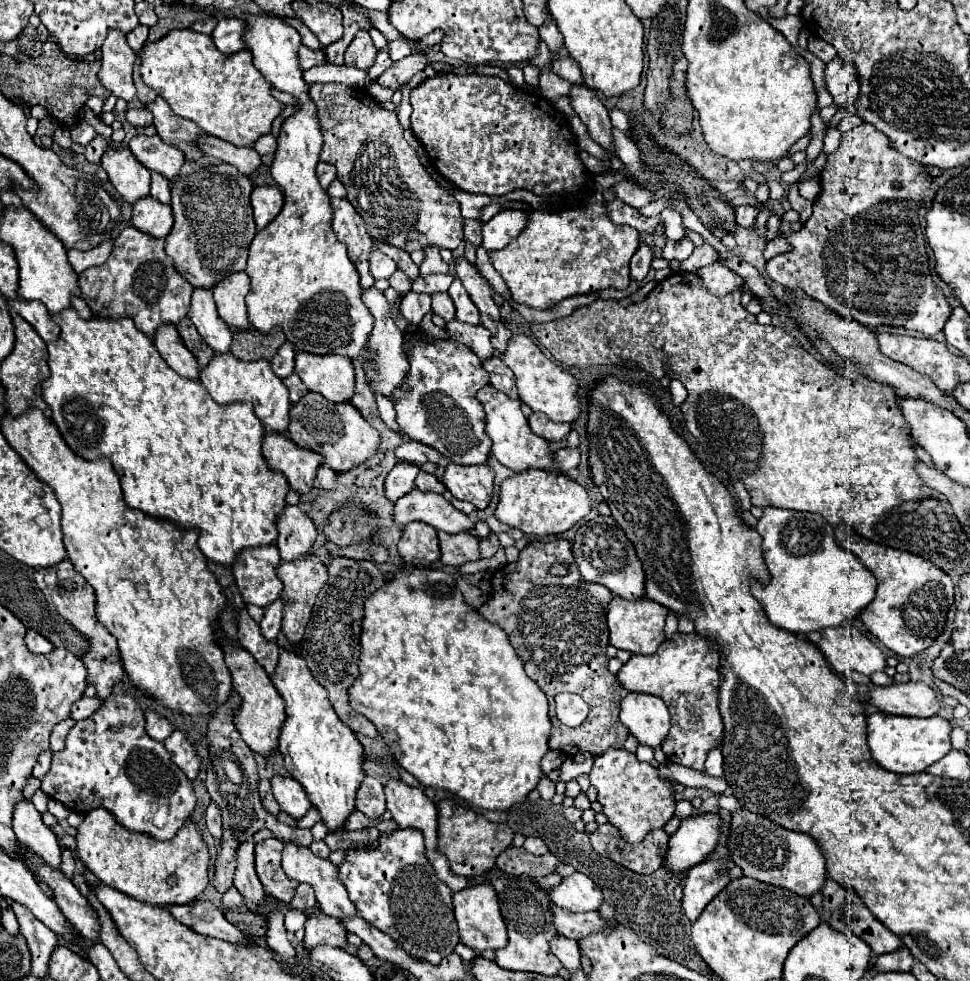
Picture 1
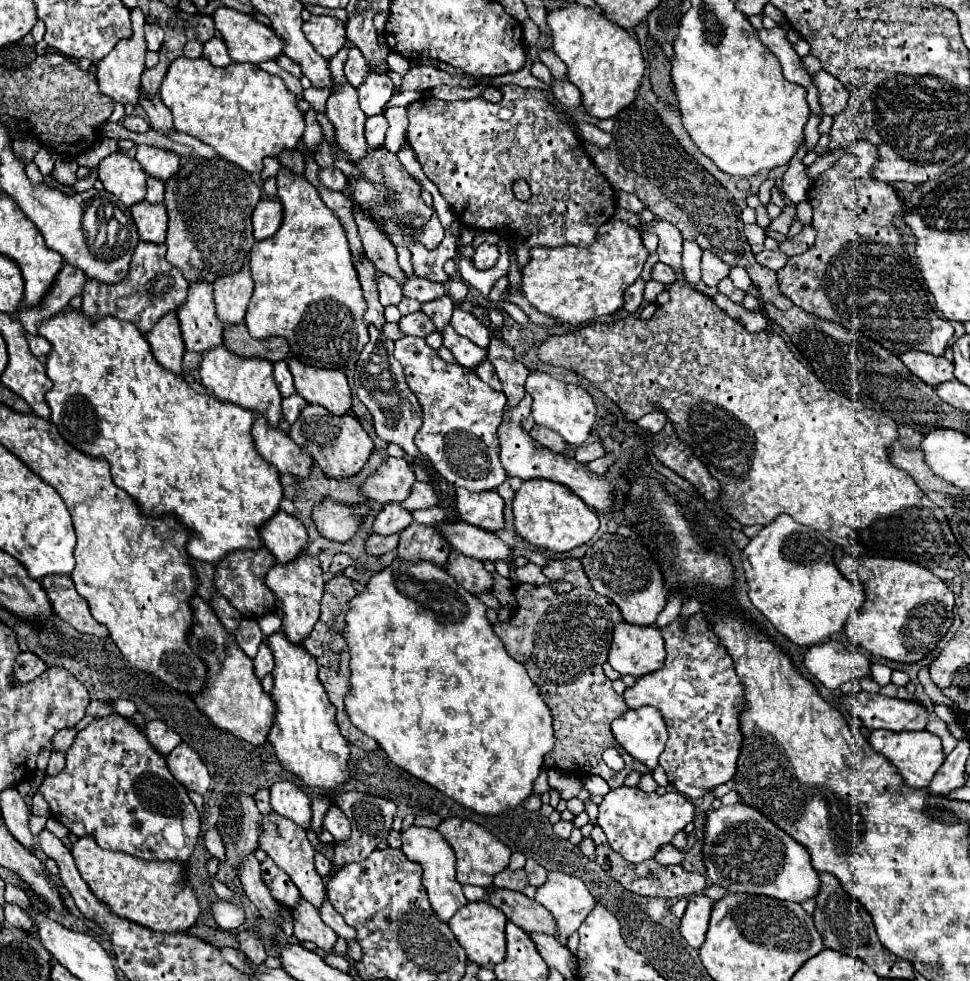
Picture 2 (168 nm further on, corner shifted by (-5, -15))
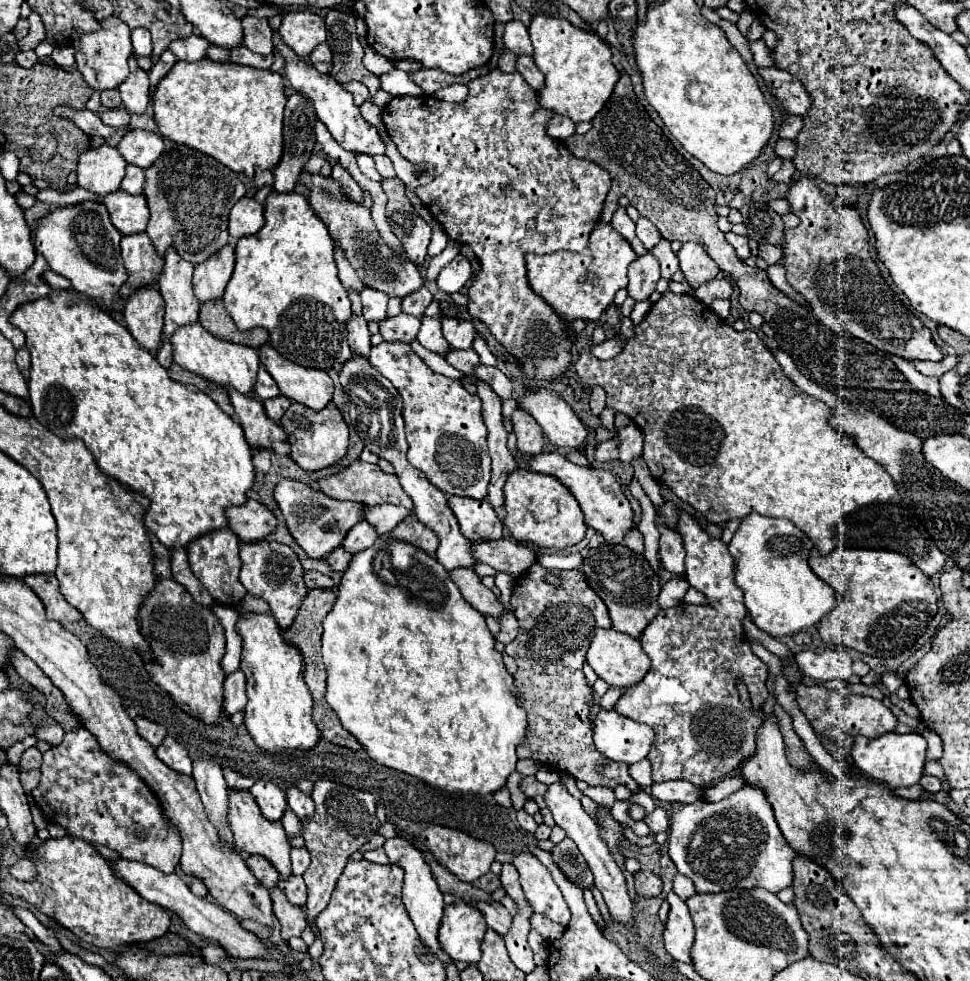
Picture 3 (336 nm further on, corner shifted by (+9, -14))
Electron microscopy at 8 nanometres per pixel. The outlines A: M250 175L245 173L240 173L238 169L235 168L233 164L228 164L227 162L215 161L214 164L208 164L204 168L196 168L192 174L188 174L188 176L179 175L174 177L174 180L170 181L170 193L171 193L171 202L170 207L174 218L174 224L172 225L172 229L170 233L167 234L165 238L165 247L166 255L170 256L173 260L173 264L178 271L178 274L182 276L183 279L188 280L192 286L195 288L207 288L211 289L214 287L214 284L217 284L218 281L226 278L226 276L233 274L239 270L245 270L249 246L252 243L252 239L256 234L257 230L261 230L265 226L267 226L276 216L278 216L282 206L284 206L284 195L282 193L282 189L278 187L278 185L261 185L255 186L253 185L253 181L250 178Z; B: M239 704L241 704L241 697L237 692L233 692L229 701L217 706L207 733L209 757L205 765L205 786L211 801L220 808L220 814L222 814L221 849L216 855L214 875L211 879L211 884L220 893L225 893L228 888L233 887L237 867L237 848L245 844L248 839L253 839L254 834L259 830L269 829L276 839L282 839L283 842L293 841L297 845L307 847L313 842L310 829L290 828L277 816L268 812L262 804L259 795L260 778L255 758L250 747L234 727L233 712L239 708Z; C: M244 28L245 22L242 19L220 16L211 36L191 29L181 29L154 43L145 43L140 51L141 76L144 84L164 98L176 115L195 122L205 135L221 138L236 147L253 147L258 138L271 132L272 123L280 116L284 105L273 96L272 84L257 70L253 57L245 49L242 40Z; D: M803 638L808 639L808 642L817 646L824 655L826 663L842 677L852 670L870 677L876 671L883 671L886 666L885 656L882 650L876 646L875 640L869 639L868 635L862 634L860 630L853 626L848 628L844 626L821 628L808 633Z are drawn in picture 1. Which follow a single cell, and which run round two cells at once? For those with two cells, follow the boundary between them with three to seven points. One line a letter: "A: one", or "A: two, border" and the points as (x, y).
A: two, border (255, 187), (250, 192), (250, 204), (252, 217), (257, 229)
B: one
C: two, border (211, 36), (210, 39), (213, 45), (224, 53), (233, 53), (245, 49)
D: one

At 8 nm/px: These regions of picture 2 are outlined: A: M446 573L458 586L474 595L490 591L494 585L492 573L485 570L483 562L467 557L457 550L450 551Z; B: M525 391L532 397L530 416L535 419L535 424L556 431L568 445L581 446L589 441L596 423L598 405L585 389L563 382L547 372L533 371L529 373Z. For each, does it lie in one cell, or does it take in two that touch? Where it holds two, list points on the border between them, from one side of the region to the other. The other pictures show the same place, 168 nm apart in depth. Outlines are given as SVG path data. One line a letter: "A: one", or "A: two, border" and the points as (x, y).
A: one
B: one

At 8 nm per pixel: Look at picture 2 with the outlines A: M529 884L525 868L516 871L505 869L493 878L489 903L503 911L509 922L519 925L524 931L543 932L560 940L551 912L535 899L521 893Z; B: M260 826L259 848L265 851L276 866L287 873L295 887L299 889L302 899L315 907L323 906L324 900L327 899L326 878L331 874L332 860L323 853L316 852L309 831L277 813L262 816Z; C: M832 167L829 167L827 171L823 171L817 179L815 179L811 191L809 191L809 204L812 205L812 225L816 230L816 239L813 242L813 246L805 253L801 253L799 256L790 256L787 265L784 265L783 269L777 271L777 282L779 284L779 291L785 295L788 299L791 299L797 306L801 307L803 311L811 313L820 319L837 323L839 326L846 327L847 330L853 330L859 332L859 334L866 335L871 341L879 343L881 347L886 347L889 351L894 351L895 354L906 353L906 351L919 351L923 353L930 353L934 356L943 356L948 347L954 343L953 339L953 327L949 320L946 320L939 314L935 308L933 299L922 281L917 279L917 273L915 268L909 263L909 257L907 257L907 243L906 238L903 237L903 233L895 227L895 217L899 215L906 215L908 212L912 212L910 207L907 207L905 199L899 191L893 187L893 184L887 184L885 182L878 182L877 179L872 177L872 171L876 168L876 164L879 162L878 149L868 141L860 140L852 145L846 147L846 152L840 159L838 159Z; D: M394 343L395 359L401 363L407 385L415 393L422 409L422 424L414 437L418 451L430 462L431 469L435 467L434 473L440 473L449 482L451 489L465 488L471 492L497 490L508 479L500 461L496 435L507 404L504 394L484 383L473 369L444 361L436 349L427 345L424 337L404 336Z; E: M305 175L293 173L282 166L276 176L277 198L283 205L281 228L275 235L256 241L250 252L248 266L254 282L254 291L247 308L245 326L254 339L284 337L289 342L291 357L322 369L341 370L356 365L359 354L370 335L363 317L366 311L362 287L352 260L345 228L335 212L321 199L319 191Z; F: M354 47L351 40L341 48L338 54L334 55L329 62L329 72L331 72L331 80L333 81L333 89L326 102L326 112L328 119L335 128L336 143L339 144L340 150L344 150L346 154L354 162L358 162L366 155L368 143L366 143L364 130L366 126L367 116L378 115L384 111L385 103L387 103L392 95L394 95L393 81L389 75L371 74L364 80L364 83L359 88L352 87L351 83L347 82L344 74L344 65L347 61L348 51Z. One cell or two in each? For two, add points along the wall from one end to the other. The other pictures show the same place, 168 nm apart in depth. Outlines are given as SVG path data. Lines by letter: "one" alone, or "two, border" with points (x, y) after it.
A: two, border (492, 887), (506, 888), (520, 892)
B: two, border (316, 852), (313, 855), (313, 864), (325, 878)
C: one
D: one
E: one
F: two, border (357, 88), (357, 102), (366, 116)

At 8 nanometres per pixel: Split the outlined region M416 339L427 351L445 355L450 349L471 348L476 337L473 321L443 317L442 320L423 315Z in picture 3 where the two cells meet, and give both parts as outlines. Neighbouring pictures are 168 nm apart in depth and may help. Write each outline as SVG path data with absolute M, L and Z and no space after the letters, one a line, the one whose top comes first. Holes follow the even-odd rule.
M423 315L416 339L427 351L445 355L450 347L442 334L441 320Z
M461 316L455 318L443 317L442 334L449 343L450 349L471 348L476 337L476 330L473 321L462 319Z

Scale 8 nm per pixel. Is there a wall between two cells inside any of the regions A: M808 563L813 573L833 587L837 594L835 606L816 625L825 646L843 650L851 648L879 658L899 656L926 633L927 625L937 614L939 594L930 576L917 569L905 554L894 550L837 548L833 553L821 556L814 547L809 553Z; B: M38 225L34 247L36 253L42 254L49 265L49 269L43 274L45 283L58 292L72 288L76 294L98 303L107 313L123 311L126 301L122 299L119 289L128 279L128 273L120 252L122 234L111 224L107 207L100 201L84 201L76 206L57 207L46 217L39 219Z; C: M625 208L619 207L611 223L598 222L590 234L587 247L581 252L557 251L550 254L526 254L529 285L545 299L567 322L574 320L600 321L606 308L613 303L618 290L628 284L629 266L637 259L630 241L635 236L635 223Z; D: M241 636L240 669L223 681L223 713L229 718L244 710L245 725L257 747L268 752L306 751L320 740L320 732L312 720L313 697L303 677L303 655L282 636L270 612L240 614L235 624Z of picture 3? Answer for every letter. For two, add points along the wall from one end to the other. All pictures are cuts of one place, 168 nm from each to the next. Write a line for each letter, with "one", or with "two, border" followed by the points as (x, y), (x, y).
A: one
B: two, border (49, 269), (53, 269), (66, 277), (70, 281), (71, 287)
C: two, border (609, 223), (619, 232), (629, 241)
D: two, border (240, 668), (245, 678), (247, 701), (243, 706), (244, 709)

